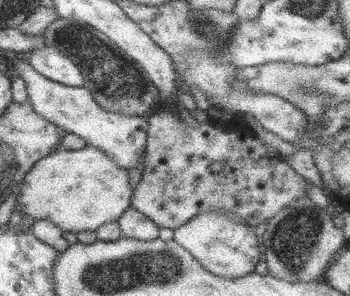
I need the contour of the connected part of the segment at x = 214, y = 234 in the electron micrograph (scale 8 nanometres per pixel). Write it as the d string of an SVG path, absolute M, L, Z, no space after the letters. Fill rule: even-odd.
M232 211L197 214L173 231L173 239L216 276L240 278L250 272L258 272L258 267L262 265L260 239L254 234L253 228Z

